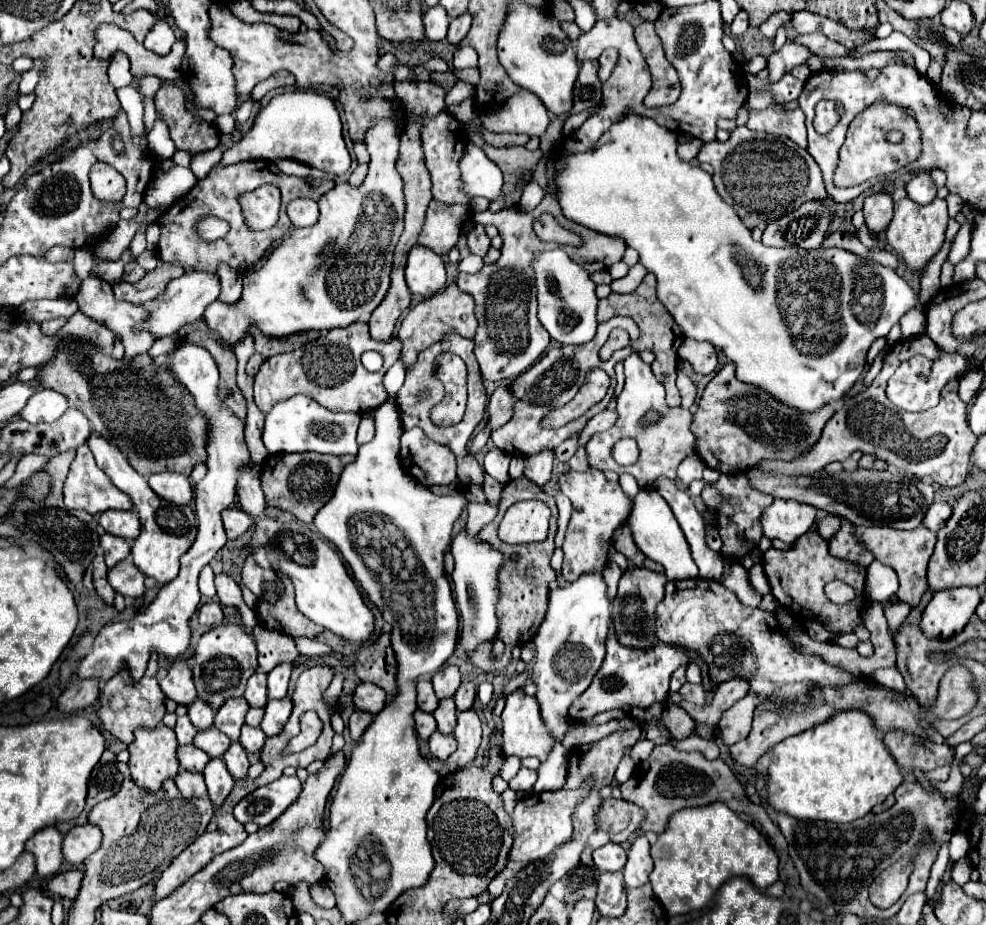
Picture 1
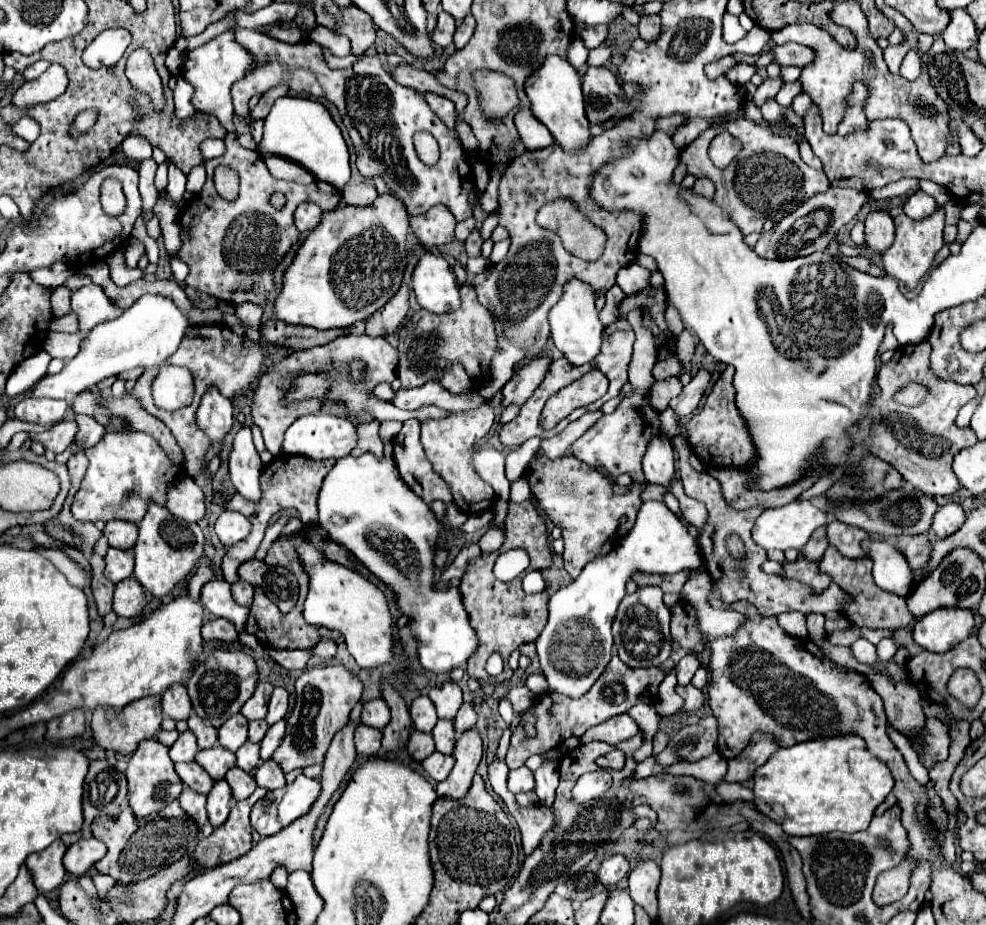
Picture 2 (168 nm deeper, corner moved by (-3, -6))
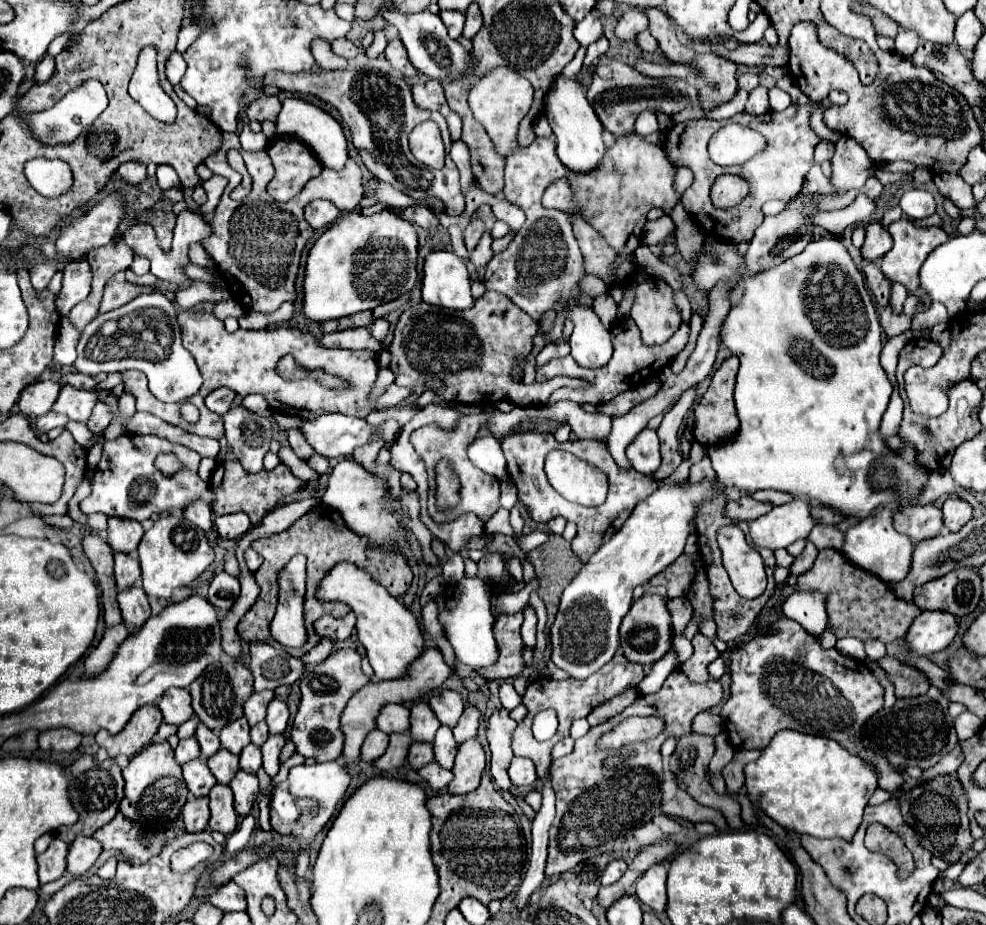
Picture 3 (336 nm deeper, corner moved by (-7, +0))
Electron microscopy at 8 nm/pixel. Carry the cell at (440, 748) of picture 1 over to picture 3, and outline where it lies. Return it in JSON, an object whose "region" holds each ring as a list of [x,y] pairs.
{"region":[[[434,762],[434,764],[424,766],[418,774],[420,774],[420,776],[428,782],[428,786],[430,786],[430,788],[434,788],[434,790],[442,790],[442,788],[444,788],[444,786],[448,786],[448,784],[450,784],[450,780],[452,780],[452,772],[450,772],[450,770],[440,768],[436,762]]]}

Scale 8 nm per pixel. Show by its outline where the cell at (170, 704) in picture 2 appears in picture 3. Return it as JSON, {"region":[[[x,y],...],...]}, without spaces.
{"region":[[[170,688],[168,692],[164,692],[158,708],[164,714],[164,722],[174,726],[184,724],[194,714],[190,706],[190,694],[184,688]]]}

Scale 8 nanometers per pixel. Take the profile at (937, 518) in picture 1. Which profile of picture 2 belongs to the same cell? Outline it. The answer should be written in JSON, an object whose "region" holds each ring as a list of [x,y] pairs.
{"region":[[[944,504],[934,514],[932,530],[938,538],[946,538],[954,534],[962,526],[962,522],[964,522],[964,510],[958,504]]]}

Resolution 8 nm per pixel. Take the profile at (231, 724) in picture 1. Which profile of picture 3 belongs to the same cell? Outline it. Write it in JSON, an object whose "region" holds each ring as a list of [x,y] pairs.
{"region":[[[244,718],[240,720],[234,720],[232,724],[224,726],[222,732],[220,732],[220,742],[222,746],[232,752],[232,754],[240,754],[244,750],[244,746],[250,744],[250,734],[248,734],[250,726]]]}

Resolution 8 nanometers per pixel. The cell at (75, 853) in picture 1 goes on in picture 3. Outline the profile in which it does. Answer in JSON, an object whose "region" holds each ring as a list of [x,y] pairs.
{"region":[[[78,836],[72,844],[70,844],[70,852],[68,852],[68,872],[72,876],[82,876],[86,874],[96,858],[100,856],[102,846],[98,840],[94,838],[86,838],[86,836]]]}

